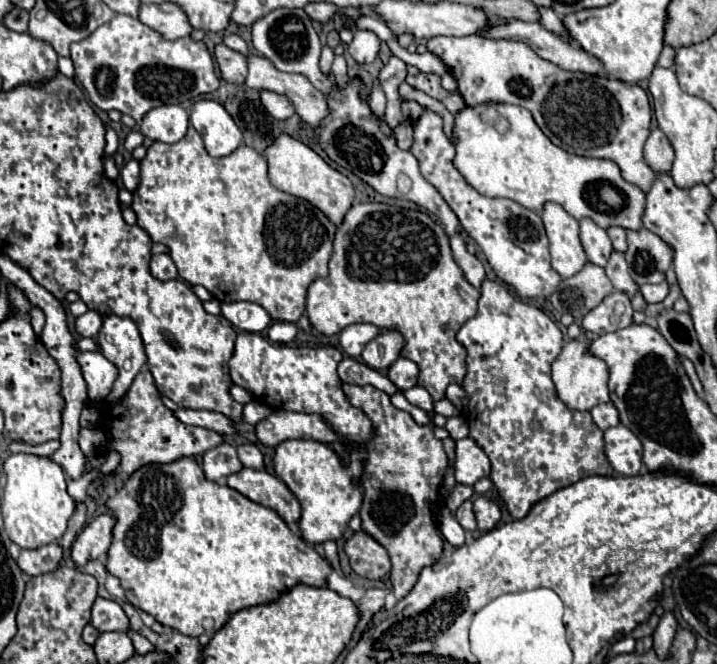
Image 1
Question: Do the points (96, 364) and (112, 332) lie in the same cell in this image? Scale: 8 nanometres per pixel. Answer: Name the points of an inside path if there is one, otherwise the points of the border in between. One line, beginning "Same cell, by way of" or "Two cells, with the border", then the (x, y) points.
Two cells, with the border (99, 350), (113, 365), (115, 365), (116, 370), (118, 371), (117, 378), (113, 383), (113, 388), (111, 389), (111, 394), (108, 396), (107, 401)

